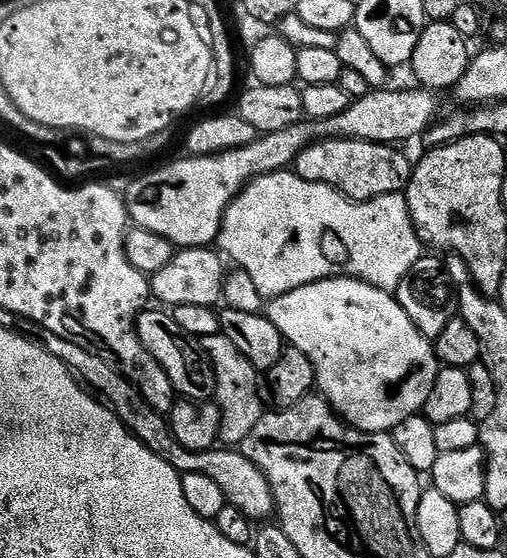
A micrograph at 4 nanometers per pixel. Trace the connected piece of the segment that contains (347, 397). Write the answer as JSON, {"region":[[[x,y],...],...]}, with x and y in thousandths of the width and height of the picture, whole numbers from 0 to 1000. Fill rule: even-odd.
{"region":[[[465,480],[454,482],[444,493],[444,525],[440,541],[450,554],[495,559],[497,563],[519,561],[531,570],[554,595],[554,604],[570,620],[590,624],[590,631],[598,631],[598,638],[606,638],[606,645],[613,645],[613,652],[621,659],[621,674],[625,676],[621,692],[637,708],[643,720],[657,729],[659,737],[698,771],[716,771],[724,778],[755,778],[771,774],[787,760],[795,760],[795,753],[803,753],[813,742],[832,740],[838,733],[838,719],[842,710],[850,710],[850,695],[862,679],[866,661],[866,643],[856,615],[834,602],[834,595],[826,595],[826,588],[819,588],[819,581],[811,573],[811,566],[803,566],[803,559],[795,559],[795,552],[783,541],[781,532],[769,522],[750,520],[722,505],[710,505],[704,498],[647,498],[645,502],[629,502],[606,509],[598,516],[582,516],[574,523],[566,523],[548,534],[529,536],[519,547],[515,525],[503,516],[503,502],[495,502],[495,495],[487,495],[483,484]]]}

